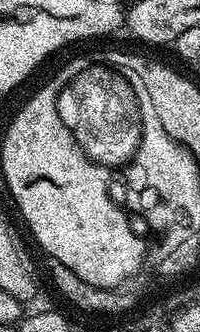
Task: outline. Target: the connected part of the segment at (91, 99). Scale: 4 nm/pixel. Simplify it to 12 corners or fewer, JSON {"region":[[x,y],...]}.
{"region":[[82,67],[57,92],[97,170],[138,157],[125,70]]}

